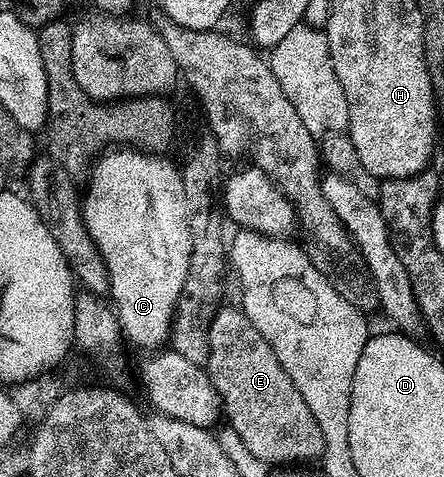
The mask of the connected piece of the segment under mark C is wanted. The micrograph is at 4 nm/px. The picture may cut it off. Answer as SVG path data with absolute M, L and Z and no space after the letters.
M108 149L94 160L90 175L87 192L83 191L81 195L83 224L87 226L89 237L105 261L111 286L109 299L119 318L122 338L144 347L144 352L154 352L170 340L175 306L189 273L191 230L189 213L185 209L185 185L181 181L179 167L159 153Z

